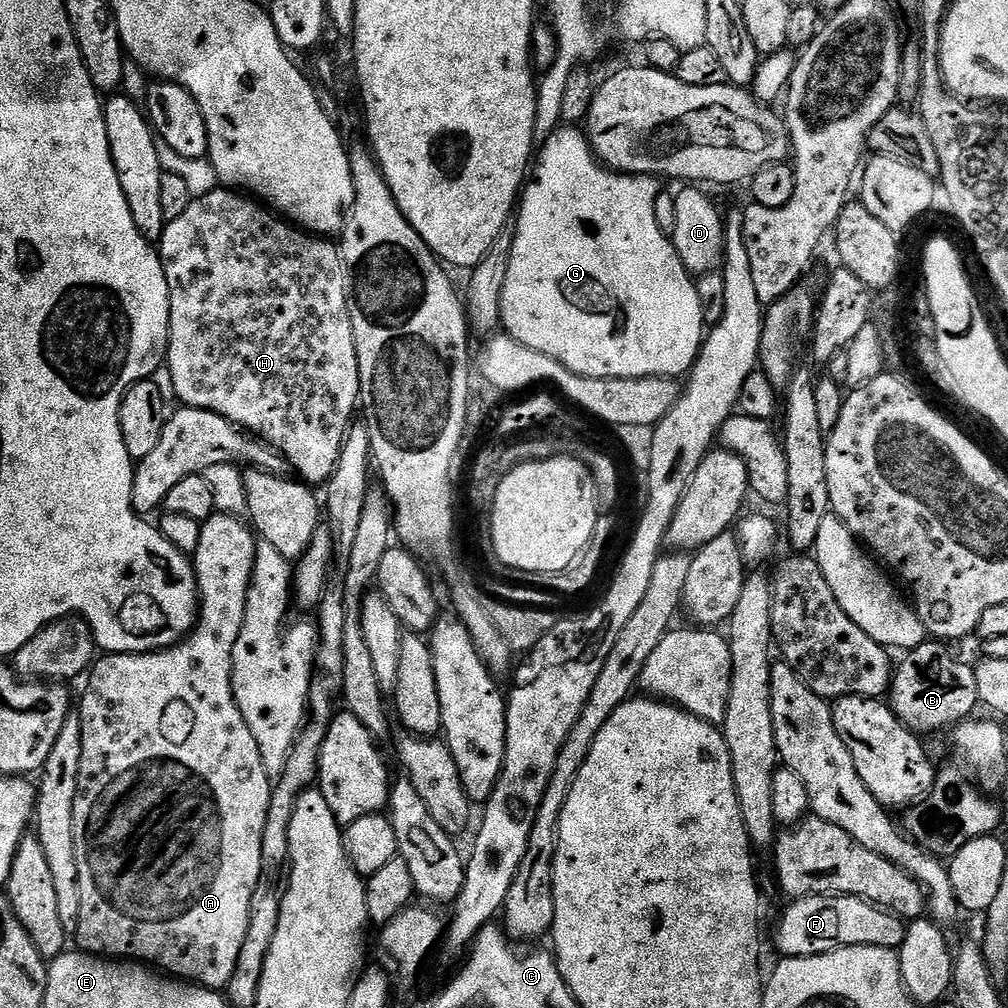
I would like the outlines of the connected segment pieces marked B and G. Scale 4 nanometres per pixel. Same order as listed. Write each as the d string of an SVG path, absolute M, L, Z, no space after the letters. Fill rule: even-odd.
M926 640L914 649L911 649L893 673L892 687L888 692L890 707L895 715L909 729L917 734L934 732L940 728L955 727L964 720L969 719L979 705L978 682L975 669L956 660L945 643L937 640Z
M561 126L557 128L554 135L544 143L543 148L539 149L534 164L535 167L533 167L530 172L530 179L525 183L522 189L522 195L518 200L518 211L514 216L514 227L516 229L514 250L510 254L510 271L506 274L506 286L502 290L502 314L500 315L500 318L503 331L507 333L507 335L513 336L518 342L530 346L530 350L538 350L542 354L546 354L550 358L562 362L562 366L566 366L570 371L579 376L589 376L590 378L646 378L647 376L680 378L691 372L692 365L696 363L696 355L700 352L700 345L704 342L706 325L704 322L704 315L702 314L702 302L698 302L696 280L692 273L686 270L686 266L682 266L682 258L678 258L676 247L672 245L670 237L666 234L662 234L662 230L658 230L658 218L654 218L654 206L658 202L658 198L662 191L661 181L654 176L629 176L626 172L614 172L605 168L604 165L596 159L596 153L593 152L592 146L588 142L587 135L576 126Z

